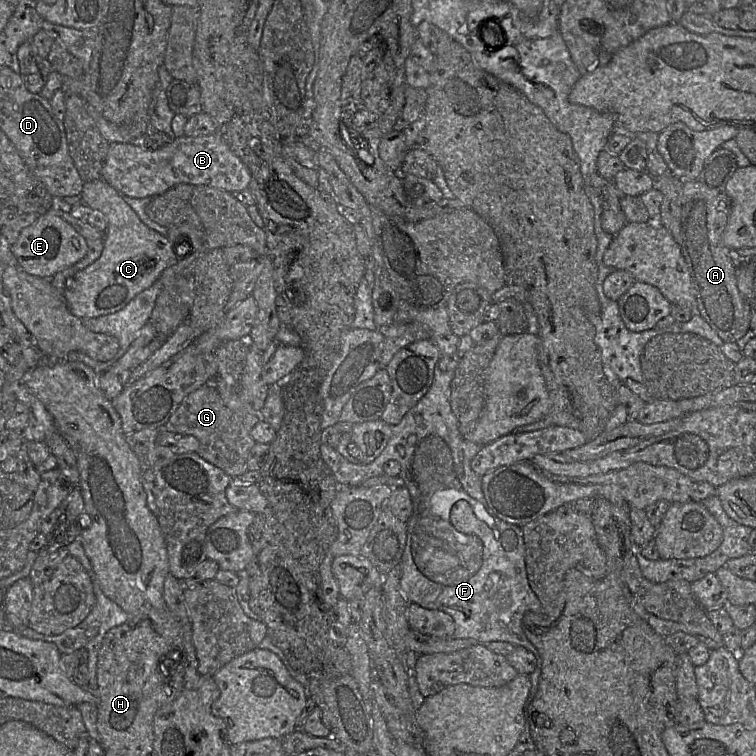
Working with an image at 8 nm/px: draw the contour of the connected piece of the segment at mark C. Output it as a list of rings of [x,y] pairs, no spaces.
[[[104,179],[85,182],[81,191],[82,202],[89,207],[101,211],[108,226],[104,236],[104,247],[101,256],[85,269],[77,271],[66,279],[64,299],[70,312],[80,319],[90,319],[117,312],[124,308],[137,294],[149,288],[157,281],[162,272],[193,252],[193,247],[179,247],[182,252],[176,255],[169,239],[144,224],[137,213],[124,201],[121,194]]]

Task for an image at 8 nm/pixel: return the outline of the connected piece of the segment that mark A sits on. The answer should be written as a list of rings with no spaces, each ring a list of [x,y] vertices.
[[[724,148],[715,150],[704,162],[697,178],[701,183],[699,192],[684,205],[681,203],[683,181],[673,175],[653,178],[654,188],[664,197],[660,218],[653,223],[665,227],[679,244],[695,288],[697,313],[724,343],[737,342],[745,336],[753,310],[750,301],[742,296],[737,286],[739,263],[723,241],[732,207],[726,185],[737,169],[736,157],[731,151]]]

